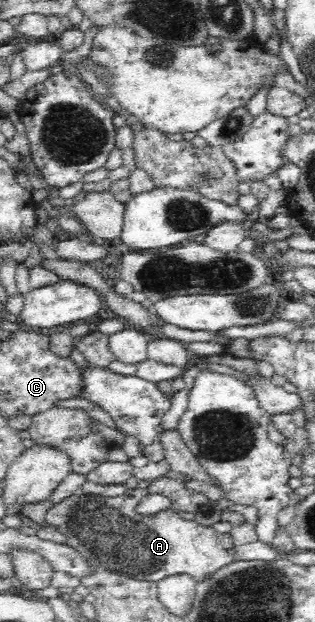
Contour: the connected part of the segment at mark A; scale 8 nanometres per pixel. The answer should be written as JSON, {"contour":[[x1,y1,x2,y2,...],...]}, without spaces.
{"contour":[[136,487,117,498,92,498,84,497,82,490,78,489,74,495,49,508,45,522,64,533,68,545,75,548,91,565,103,566,108,571,138,580,157,583,163,578,188,575,200,584,206,578,214,577,214,574,222,568,235,562,235,546,230,533,219,533,213,525,204,526,195,520,184,520,173,510,164,510,152,518,143,518,136,514,136,506,147,494,147,488]]}

